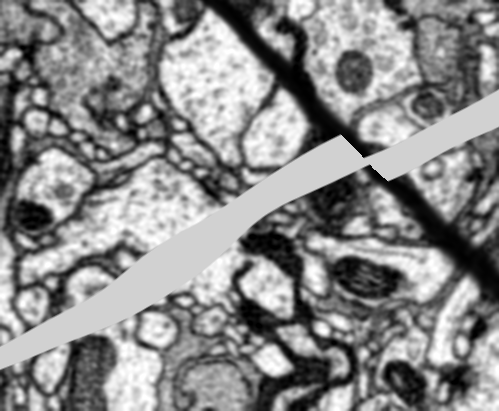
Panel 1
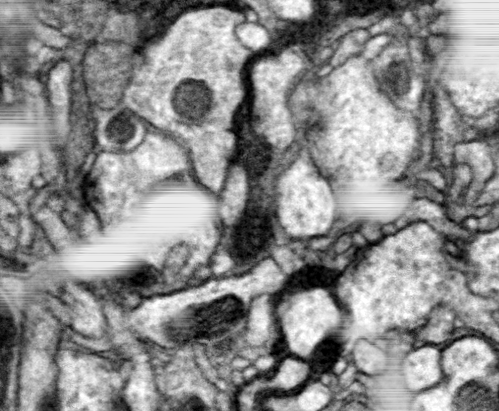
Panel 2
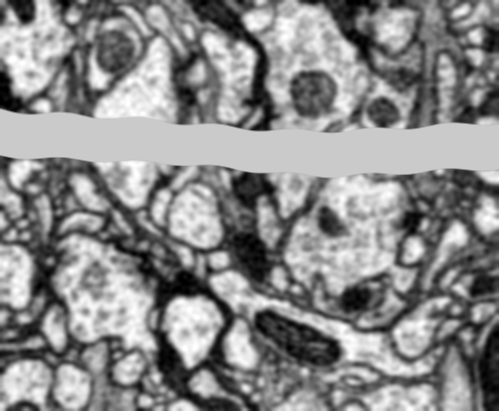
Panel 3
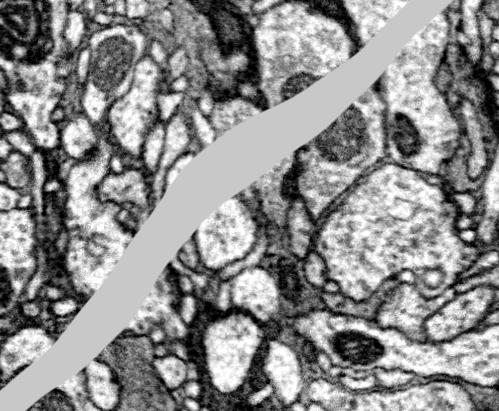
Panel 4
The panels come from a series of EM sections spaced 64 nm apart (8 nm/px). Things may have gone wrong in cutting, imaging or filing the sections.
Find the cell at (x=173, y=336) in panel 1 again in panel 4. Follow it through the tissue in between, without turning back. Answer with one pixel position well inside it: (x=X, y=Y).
(x=102, y=385)

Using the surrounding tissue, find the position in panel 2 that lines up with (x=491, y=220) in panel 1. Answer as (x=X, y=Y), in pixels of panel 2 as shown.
(x=61, y=218)

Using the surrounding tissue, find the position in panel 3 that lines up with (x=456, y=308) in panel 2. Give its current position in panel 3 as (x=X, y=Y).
(x=41, y=325)

